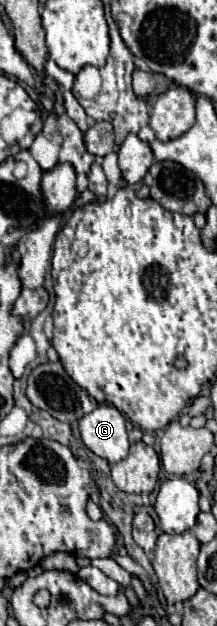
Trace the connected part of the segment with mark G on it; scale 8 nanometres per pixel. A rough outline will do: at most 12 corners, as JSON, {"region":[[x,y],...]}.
{"region":[[97,406],[79,420],[85,446],[109,464],[127,458],[125,418]]}

